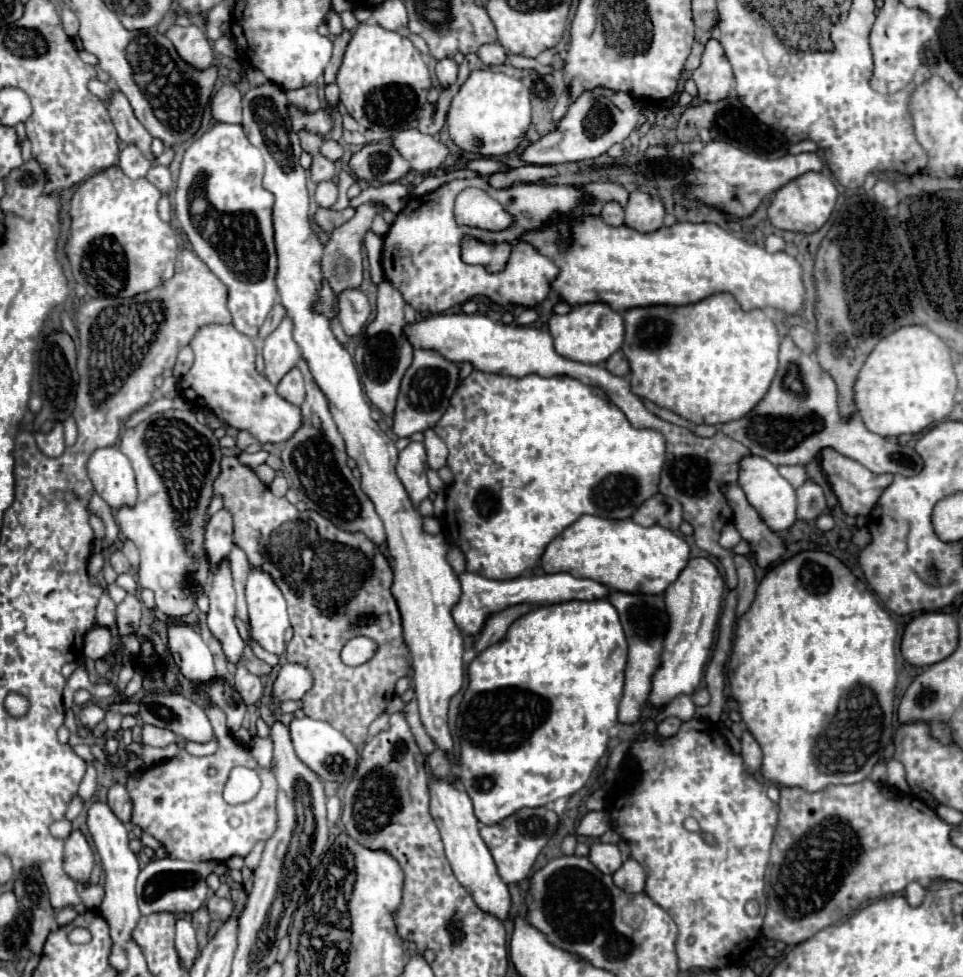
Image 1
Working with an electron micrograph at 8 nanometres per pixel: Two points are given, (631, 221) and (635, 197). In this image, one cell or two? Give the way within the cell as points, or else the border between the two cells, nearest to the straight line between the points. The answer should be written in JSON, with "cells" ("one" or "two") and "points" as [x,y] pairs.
{"cells":"one","points":[[632,209]]}

